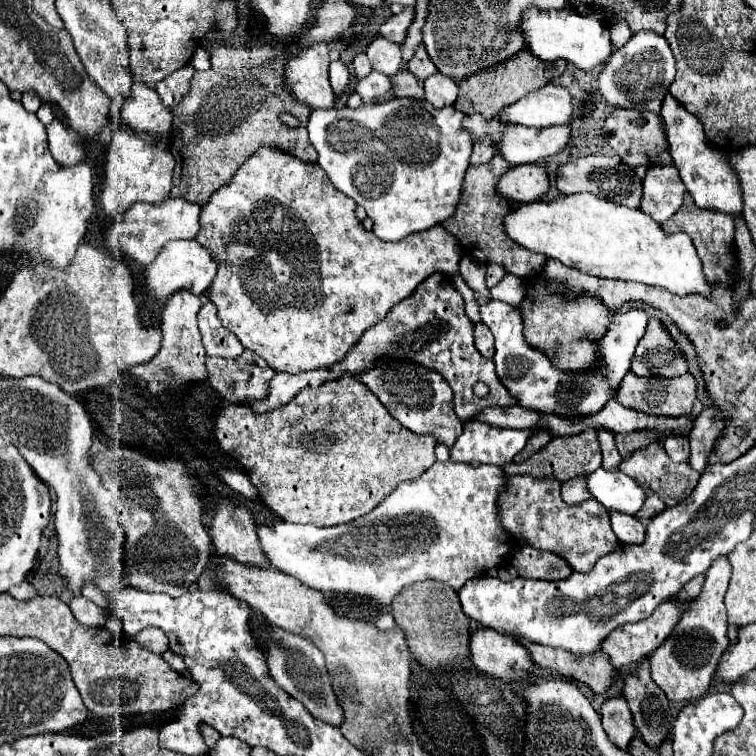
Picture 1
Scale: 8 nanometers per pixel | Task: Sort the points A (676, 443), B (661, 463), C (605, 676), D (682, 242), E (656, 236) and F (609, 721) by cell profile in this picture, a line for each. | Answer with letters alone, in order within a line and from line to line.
A
B
C
D E
F

